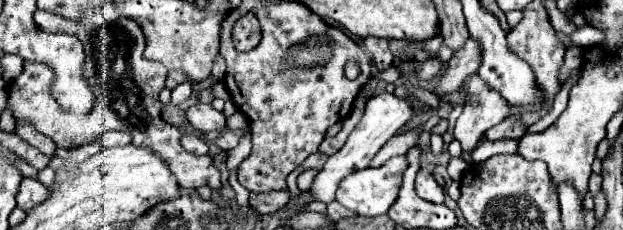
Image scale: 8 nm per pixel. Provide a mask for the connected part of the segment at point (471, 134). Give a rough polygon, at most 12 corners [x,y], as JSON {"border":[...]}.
{"border":[[478,75],[468,77],[454,137],[472,151],[510,105]]}

